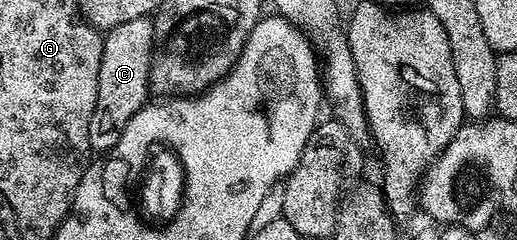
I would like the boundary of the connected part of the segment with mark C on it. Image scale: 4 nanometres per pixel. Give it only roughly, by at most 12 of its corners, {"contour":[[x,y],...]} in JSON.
{"contour":[[153,19],[109,29],[102,42],[95,153],[112,151],[151,95]]}

